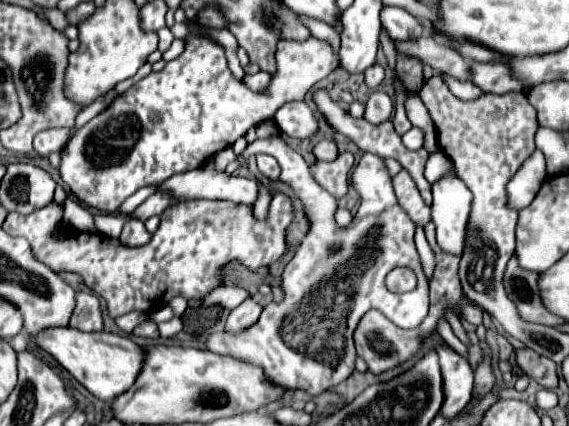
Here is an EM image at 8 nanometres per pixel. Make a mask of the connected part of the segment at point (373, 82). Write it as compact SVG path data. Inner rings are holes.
M372 65L370 69L366 69L364 73L364 83L370 87L370 89L376 89L384 79L384 69L380 65Z

